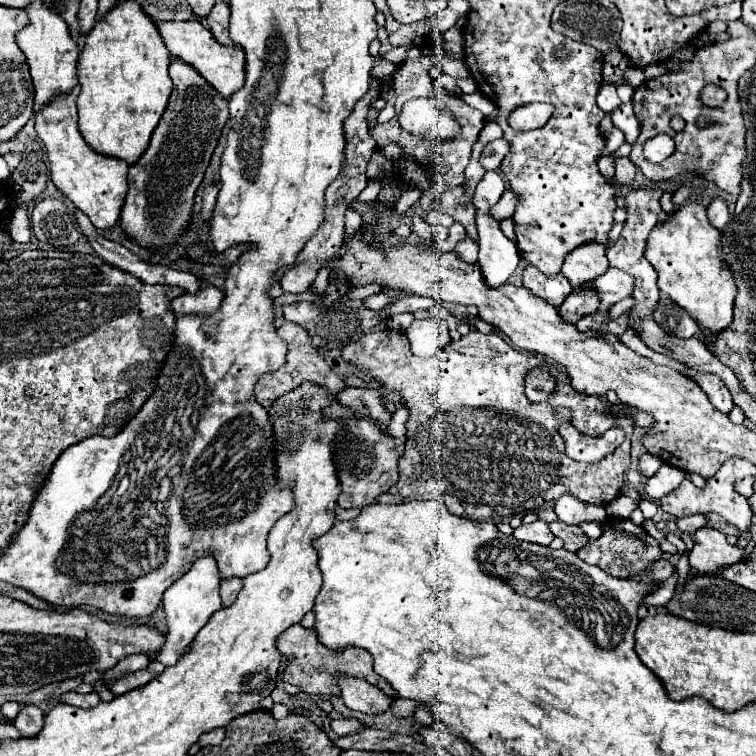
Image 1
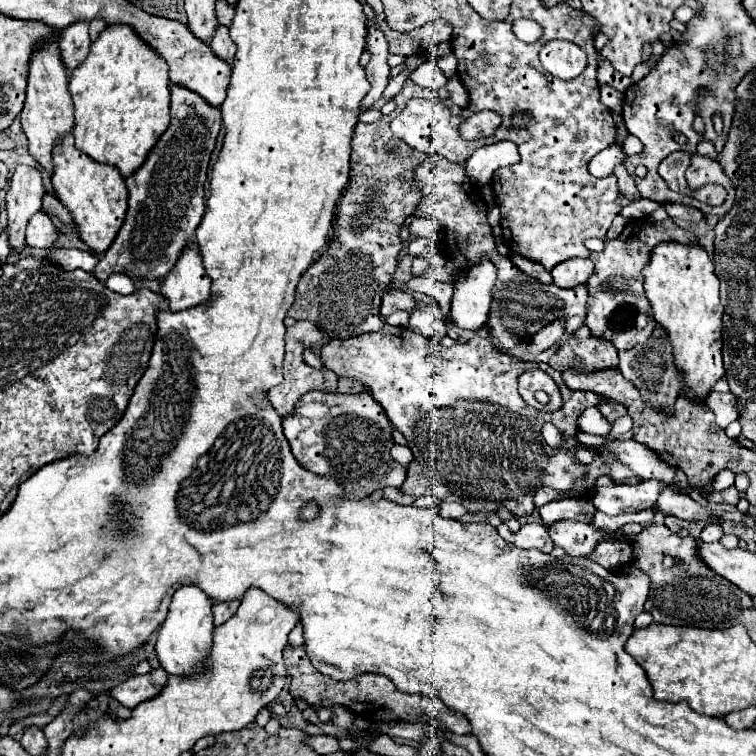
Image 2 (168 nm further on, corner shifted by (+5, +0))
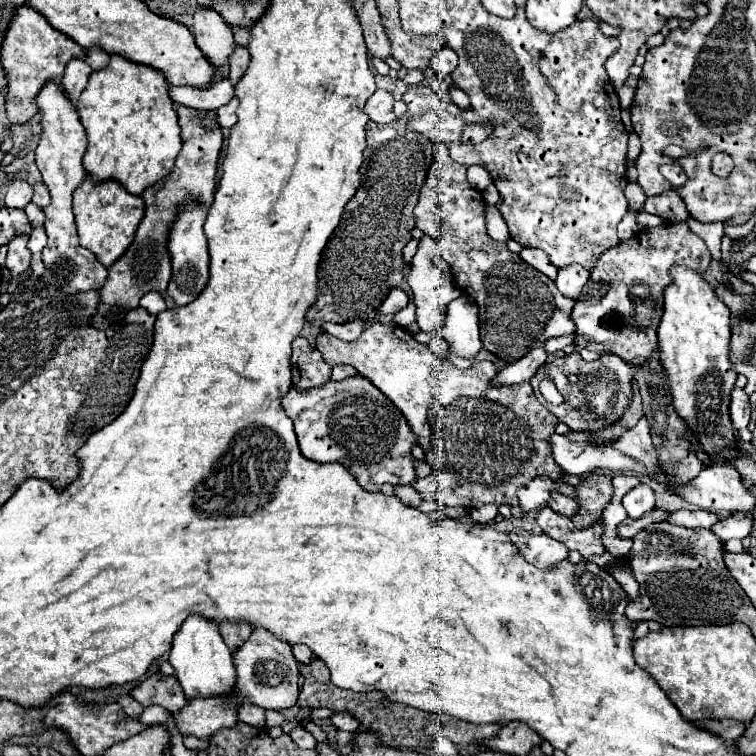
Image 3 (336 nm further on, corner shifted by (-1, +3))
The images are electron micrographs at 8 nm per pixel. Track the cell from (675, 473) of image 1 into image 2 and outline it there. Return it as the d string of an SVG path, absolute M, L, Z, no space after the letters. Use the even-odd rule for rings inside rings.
M644 480L636 486L610 486L610 488L594 488L592 502L598 510L606 514L622 514L622 512L640 512L656 506L658 494L662 492L662 484L656 480Z

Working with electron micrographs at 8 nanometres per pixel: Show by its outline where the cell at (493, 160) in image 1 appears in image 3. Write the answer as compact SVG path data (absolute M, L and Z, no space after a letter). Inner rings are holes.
M472 165L472 167L468 167L468 181L472 181L472 185L476 185L476 189L484 191L492 183L492 177L486 167Z

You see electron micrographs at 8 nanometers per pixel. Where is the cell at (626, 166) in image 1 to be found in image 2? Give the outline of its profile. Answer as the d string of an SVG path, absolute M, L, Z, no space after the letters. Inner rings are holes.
M622 164L614 168L614 174L618 178L618 188L620 188L622 196L626 196L628 200L640 200L640 194L638 194L638 190L634 186L634 180L632 180L632 176L626 172L626 168Z

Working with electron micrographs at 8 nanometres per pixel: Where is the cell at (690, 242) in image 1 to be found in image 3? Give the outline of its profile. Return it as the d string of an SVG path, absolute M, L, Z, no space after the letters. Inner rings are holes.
M670 267L672 283L664 289L664 315L658 325L660 359L668 375L672 401L676 413L690 425L696 439L716 455L716 461L734 457L730 449L736 431L728 413L728 393L734 387L736 373L730 367L728 341L730 341L730 309L718 299L714 287L702 273L684 267Z

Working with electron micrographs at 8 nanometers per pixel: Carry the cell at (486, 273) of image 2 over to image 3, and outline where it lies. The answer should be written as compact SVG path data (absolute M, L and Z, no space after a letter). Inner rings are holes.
M458 297L450 303L442 337L450 343L450 349L460 357L472 359L482 349L478 305L474 299Z

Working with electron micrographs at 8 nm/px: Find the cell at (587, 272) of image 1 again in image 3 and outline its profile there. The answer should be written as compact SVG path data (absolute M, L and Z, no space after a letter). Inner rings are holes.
M566 265L558 269L556 277L556 287L566 295L566 297L578 297L582 287L588 283L590 271L584 269L582 265Z

